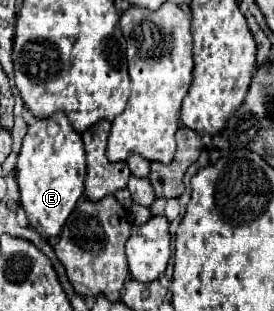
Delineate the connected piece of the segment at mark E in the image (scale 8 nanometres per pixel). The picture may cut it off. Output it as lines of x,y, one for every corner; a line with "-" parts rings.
64,112
40,118
28,126
16,162
16,180
20,188
20,204
28,214
30,226
34,226
40,236
54,238
60,234
66,218
84,192
84,176
84,144

